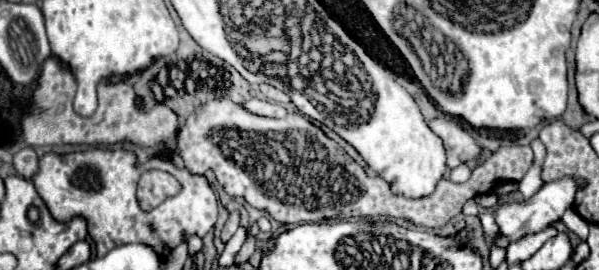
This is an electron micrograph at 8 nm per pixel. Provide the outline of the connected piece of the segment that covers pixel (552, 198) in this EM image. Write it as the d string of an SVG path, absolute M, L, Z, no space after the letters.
M561 178L561 180L555 180L555 182L547 182L547 184L545 184L531 200L527 200L527 202L509 200L509 202L505 202L505 204L499 204L499 206L497 206L497 212L495 212L495 220L497 220L497 224L499 224L501 238L497 238L497 240L493 240L493 242L495 242L497 246L507 248L509 242L519 240L519 238L525 236L525 234L539 232L539 230L547 228L551 222L559 220L569 206L573 206L575 190L577 190L579 186L583 186L583 184L577 182L577 180Z

